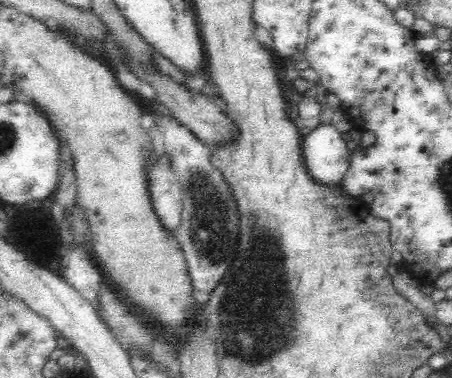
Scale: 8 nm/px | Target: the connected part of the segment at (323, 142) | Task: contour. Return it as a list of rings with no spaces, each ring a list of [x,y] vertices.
[[[320,124],[301,141],[301,157],[305,172],[316,186],[340,188],[349,167],[350,148],[334,125]]]

